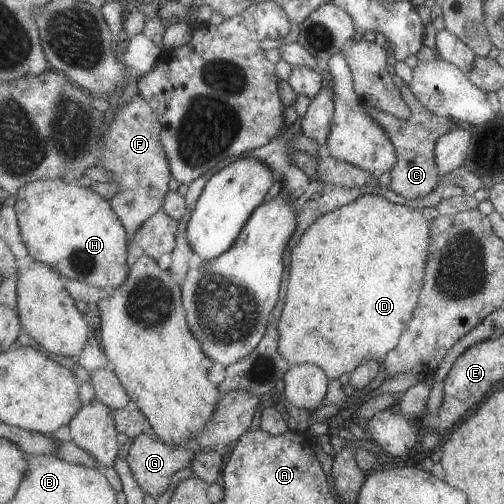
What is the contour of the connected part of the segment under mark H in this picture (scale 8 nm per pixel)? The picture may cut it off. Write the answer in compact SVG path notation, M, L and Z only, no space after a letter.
M38 180L21 188L15 206L22 239L34 260L51 265L65 278L89 283L94 287L114 290L130 276L128 232L110 200L105 200L87 187L64 180Z

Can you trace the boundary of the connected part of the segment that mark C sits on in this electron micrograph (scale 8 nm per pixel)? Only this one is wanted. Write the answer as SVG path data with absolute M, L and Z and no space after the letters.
M409 84L402 88L402 95L412 110L411 118L407 120L398 119L391 113L376 108L367 107L366 111L388 132L398 152L398 162L390 170L392 174L390 188L407 198L420 199L427 196L438 186L443 175L436 164L436 144L438 140L449 131L459 128L461 124L451 118L432 113L419 102Z

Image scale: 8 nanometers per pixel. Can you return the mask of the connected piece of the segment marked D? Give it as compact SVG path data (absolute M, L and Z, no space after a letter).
M365 193L355 202L336 208L327 214L321 215L305 232L303 238L292 250L291 272L289 281L289 296L287 306L283 312L283 320L279 322L280 351L291 364L315 363L327 373L327 376L339 378L343 374L353 372L355 368L370 360L383 360L386 354L399 344L403 331L414 318L415 309L420 303L422 288L425 284L427 260L430 258L432 221L425 218L421 209L411 209L407 205L391 202L383 195Z

